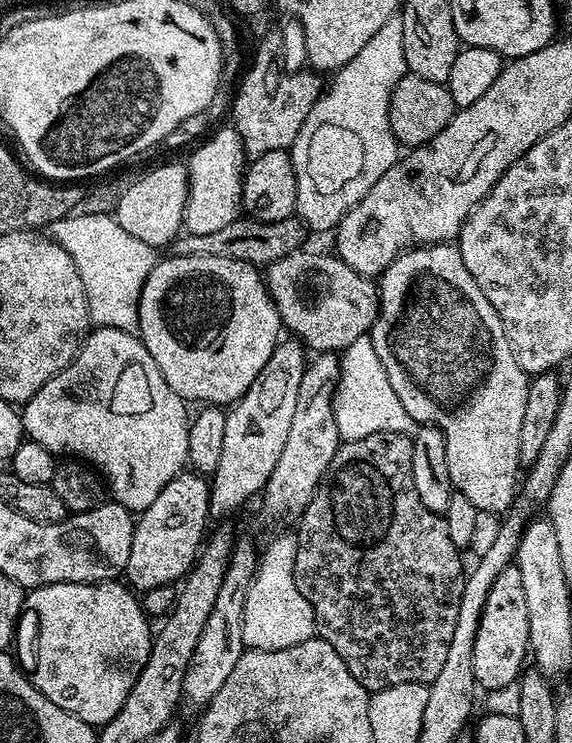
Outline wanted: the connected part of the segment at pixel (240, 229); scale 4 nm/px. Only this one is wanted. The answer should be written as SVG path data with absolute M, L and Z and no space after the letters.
M295 215L286 217L280 222L262 222L251 218L241 218L230 222L230 226L222 226L222 230L214 230L214 234L181 234L170 245L174 256L209 256L210 258L234 258L242 262L250 262L257 266L267 266L278 258L286 258L286 254L297 251L304 240L306 229Z

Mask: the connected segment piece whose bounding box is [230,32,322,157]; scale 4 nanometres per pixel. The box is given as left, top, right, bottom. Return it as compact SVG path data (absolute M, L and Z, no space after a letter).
M272 32L259 44L254 62L252 66L249 65L246 75L239 81L234 92L234 99L230 104L230 117L232 116L233 120L231 123L236 133L242 138L244 151L249 157L261 156L270 150L291 149L294 138L298 138L298 130L302 130L302 122L306 122L314 102L320 97L322 91L321 77L315 71L298 72L295 76L280 73L282 70L280 66L281 42L279 34Z

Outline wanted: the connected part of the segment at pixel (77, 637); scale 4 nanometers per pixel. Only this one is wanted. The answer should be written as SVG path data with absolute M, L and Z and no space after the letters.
M105 580L103 584L51 584L31 589L26 596L27 607L36 611L36 624L40 627L36 636L36 669L30 672L32 683L54 706L70 710L70 714L93 726L108 724L118 714L152 649L154 632L148 629L149 617L144 615L137 593L121 584L116 580Z

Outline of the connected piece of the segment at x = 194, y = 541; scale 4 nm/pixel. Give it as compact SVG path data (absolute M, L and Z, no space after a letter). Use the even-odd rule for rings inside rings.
M185 470L166 482L166 490L162 490L162 494L150 502L148 509L139 513L126 569L127 583L133 589L145 593L154 586L175 585L188 575L209 531L209 491L209 481L203 475Z

